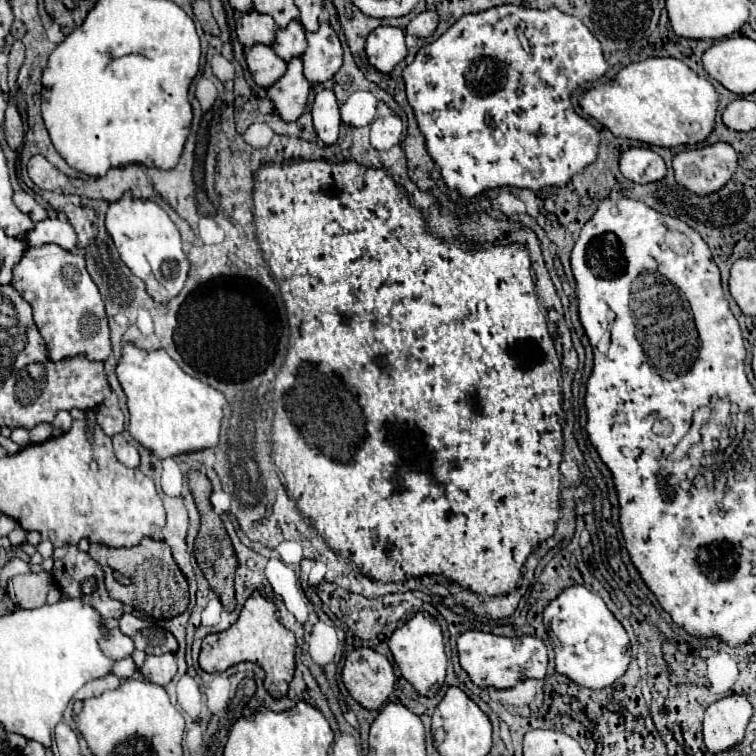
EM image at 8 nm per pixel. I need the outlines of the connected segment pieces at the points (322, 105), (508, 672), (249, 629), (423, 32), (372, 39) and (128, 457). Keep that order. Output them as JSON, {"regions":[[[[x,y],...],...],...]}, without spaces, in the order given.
{"regions":[[[[321,90],[315,96],[311,112],[313,112],[313,126],[319,140],[327,146],[335,144],[339,138],[339,126],[341,126],[339,104],[335,100],[335,94],[331,90]]],[[[471,630],[459,636],[457,652],[459,652],[461,668],[479,688],[489,688],[489,686],[497,690],[513,688],[517,682],[527,678],[545,678],[545,670],[547,670],[547,648],[543,640],[533,636],[505,638],[489,632]]],[[[253,592],[241,614],[239,620],[225,632],[209,634],[203,638],[199,666],[205,672],[225,672],[233,664],[239,662],[255,662],[265,670],[265,688],[273,698],[281,698],[287,694],[287,686],[295,672],[295,636],[289,632],[277,618],[275,602],[265,600],[259,592]]],[[[421,12],[421,14],[417,14],[417,16],[407,24],[405,32],[411,34],[411,36],[427,38],[427,36],[431,36],[431,34],[435,32],[437,24],[439,24],[439,18],[437,18],[435,12]]],[[[379,26],[375,28],[365,42],[365,54],[373,68],[387,74],[405,60],[407,48],[405,48],[405,34],[399,28],[393,26]]],[[[115,434],[113,436],[113,448],[115,448],[115,456],[119,462],[123,462],[129,468],[137,468],[139,466],[139,452],[135,446],[131,446],[123,434]]]]}

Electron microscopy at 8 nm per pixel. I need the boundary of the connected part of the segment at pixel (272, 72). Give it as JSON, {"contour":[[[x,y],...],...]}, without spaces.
{"contour":[[[257,44],[247,50],[247,68],[257,86],[269,88],[273,86],[283,74],[287,64],[273,52],[273,48]]]}

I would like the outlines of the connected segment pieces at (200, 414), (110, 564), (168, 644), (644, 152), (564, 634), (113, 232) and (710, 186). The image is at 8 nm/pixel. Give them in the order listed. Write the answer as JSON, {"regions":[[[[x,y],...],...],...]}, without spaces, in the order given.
{"regions":[[[[123,346],[117,378],[127,394],[129,434],[143,448],[155,452],[159,458],[171,458],[217,446],[221,420],[225,418],[225,396],[185,374],[165,350]]],[[[145,538],[137,548],[95,546],[95,554],[93,554],[93,544],[91,544],[89,554],[95,556],[95,560],[103,566],[105,576],[107,576],[107,584],[111,582],[113,572],[121,572],[125,578],[129,578],[133,582],[135,594],[137,594],[135,608],[139,612],[143,612],[143,614],[147,614],[155,620],[161,620],[161,618],[173,618],[173,616],[187,610],[187,604],[189,604],[189,600],[187,600],[189,598],[187,580],[181,574],[177,562],[173,560],[171,548],[165,542]]],[[[123,614],[119,618],[119,630],[133,640],[137,650],[143,650],[145,654],[177,652],[177,640],[169,630],[133,614]]],[[[631,148],[621,154],[621,174],[633,182],[647,184],[665,178],[667,168],[659,154],[649,148]]],[[[585,586],[565,588],[543,612],[555,650],[555,670],[579,686],[605,688],[621,678],[629,664],[629,638],[621,622],[609,612],[601,596]]],[[[125,192],[121,200],[109,206],[105,228],[113,238],[121,260],[127,264],[133,276],[145,282],[147,294],[153,300],[167,304],[181,292],[189,272],[189,260],[181,248],[179,230],[161,206],[151,200],[133,200],[131,194]]],[[[725,142],[683,150],[673,158],[673,170],[677,184],[685,190],[709,196],[733,178],[737,170],[737,152]]]]}

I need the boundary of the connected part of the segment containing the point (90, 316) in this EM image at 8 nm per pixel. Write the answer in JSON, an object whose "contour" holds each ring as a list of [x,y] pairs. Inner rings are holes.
{"contour":[[[45,244],[27,248],[21,262],[13,268],[11,286],[31,304],[33,320],[47,344],[49,360],[59,362],[83,354],[87,360],[107,360],[111,356],[107,314],[101,294],[85,270],[85,258]]]}

